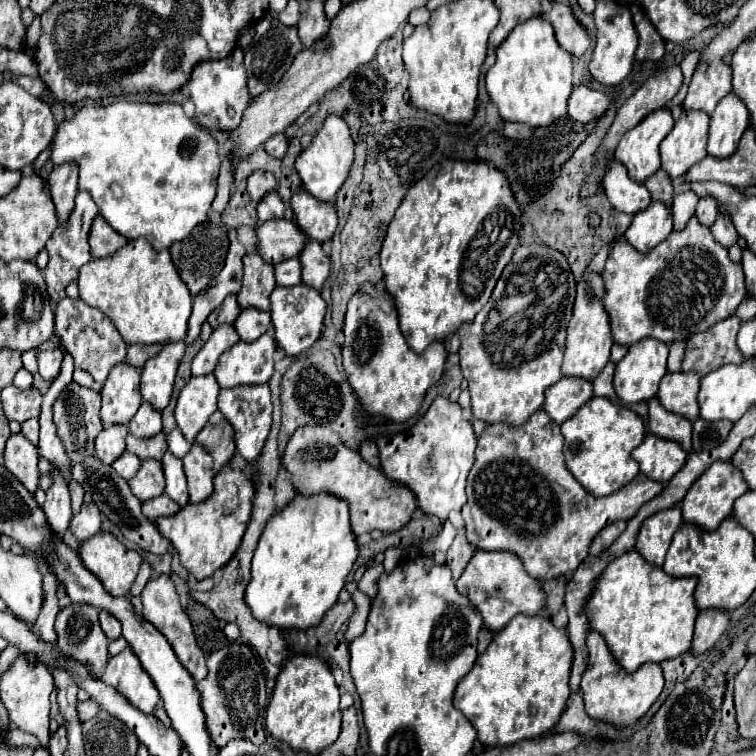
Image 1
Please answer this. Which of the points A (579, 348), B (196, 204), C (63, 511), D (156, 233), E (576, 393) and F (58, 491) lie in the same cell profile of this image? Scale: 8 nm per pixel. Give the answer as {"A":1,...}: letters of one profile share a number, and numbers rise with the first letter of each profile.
{"A":1,"B":2,"C":3,"D":2,"E":4,"F":3}

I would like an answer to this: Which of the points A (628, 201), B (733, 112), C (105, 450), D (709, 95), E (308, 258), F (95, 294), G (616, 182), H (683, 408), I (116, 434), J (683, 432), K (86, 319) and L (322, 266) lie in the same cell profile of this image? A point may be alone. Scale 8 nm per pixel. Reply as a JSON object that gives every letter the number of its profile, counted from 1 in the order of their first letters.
{"A":1,"B":2,"C":3,"D":4,"E":5,"F":6,"G":1,"H":7,"I":3,"J":8,"K":9,"L":5}

